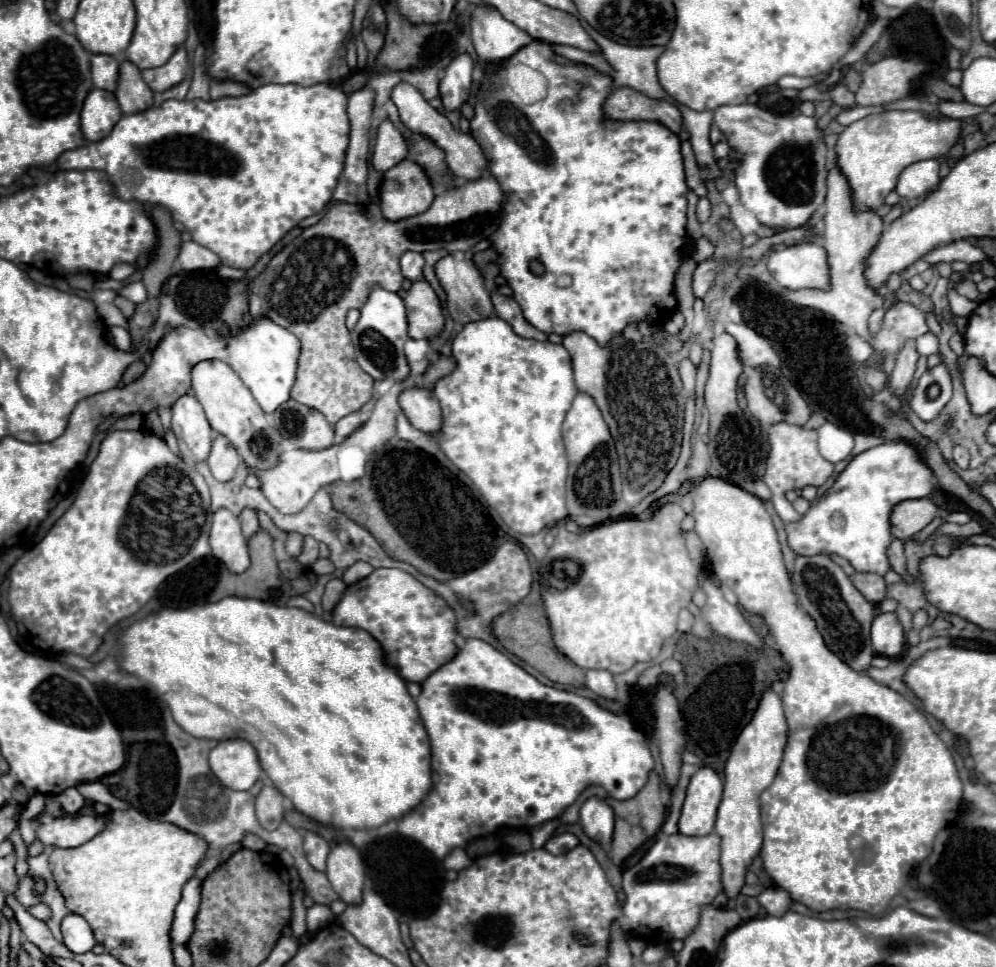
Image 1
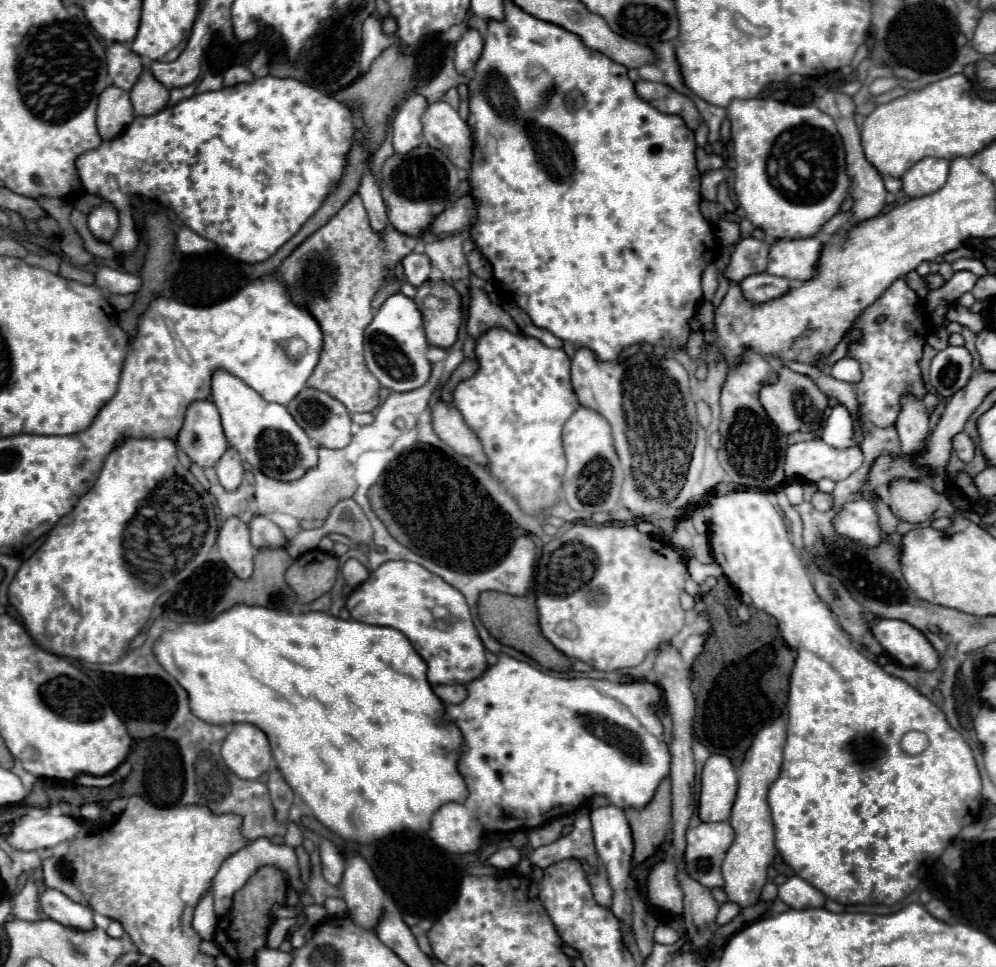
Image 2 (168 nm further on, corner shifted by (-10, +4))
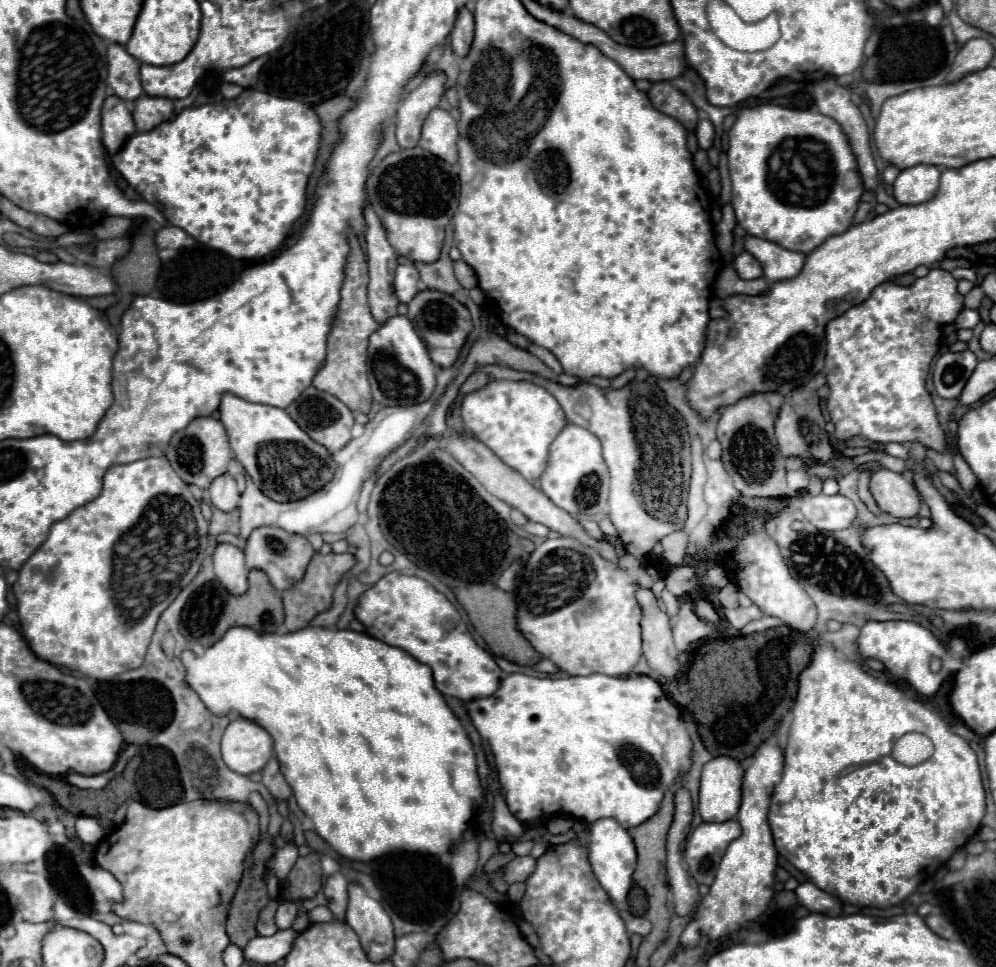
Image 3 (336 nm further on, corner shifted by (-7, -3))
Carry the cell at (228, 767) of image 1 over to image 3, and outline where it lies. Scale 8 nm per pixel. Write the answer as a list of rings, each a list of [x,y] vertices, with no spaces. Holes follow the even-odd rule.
[[[238,717],[224,731],[222,757],[236,773],[256,773],[272,757],[272,737],[256,721]]]

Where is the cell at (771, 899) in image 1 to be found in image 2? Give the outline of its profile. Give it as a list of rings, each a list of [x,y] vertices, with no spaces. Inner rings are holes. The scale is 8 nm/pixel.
[[[791,876],[785,884],[779,886],[779,898],[795,910],[821,908],[825,904],[825,896],[799,876]]]

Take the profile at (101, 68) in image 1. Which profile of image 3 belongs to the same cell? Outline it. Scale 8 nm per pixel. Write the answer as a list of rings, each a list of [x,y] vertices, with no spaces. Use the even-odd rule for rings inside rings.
[[[118,43],[108,45],[108,85],[124,101],[136,101],[144,93],[140,85],[140,61]]]

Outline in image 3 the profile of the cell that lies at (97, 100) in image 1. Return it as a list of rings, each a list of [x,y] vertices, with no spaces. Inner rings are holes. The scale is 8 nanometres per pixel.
[[[108,97],[102,105],[102,143],[110,155],[116,155],[120,147],[136,133],[130,107],[120,97]]]

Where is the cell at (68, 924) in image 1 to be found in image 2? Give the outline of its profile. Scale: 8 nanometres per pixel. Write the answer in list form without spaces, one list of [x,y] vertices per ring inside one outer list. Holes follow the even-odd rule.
[[[43,890],[43,894],[39,896],[41,900],[41,908],[43,912],[59,922],[59,924],[67,924],[67,928],[75,928],[79,932],[87,932],[87,928],[95,928],[95,920],[93,920],[93,910],[77,904],[73,900],[69,900],[65,894],[61,894],[59,890]]]

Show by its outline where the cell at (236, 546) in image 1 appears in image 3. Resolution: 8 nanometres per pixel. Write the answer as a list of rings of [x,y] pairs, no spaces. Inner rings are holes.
[[[220,543],[214,551],[214,573],[216,581],[230,593],[242,595],[248,591],[248,567],[244,553],[228,543]]]

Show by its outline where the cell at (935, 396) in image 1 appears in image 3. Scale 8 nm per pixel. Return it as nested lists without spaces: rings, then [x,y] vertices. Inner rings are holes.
[[[970,349],[962,353],[952,353],[952,351],[940,353],[932,371],[936,393],[944,399],[958,399],[976,363],[978,359]]]

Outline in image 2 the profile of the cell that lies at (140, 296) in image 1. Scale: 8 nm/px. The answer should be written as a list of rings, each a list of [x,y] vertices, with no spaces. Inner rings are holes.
[[[97,268],[95,272],[95,286],[99,286],[103,292],[111,294],[135,294],[141,288],[141,278],[129,272],[117,272],[111,268]]]

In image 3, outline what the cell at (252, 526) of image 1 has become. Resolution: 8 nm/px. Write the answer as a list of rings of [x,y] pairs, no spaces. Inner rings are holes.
[[[258,527],[248,537],[244,555],[248,569],[264,571],[276,591],[286,591],[292,583],[298,583],[304,577],[304,571],[314,555],[314,547],[304,535],[290,535],[278,527]]]

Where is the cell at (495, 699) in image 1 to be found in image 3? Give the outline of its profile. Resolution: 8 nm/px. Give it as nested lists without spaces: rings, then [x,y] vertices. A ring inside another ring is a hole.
[[[512,673],[512,675],[506,675],[502,679],[502,685],[494,695],[470,701],[468,711],[470,711],[470,717],[472,717],[474,727],[478,729],[480,737],[490,743],[490,749],[494,753],[498,780],[502,789],[506,791],[506,803],[508,803],[512,815],[522,823],[538,819],[540,811],[542,811],[542,815],[546,815],[546,817],[556,815],[556,813],[566,813],[566,815],[572,815],[576,819],[584,819],[588,823],[594,823],[596,819],[612,817],[624,829],[630,829],[630,827],[636,827],[636,825],[644,823],[646,819],[650,819],[660,809],[664,791],[682,773],[686,773],[692,767],[692,739],[690,739],[688,729],[686,729],[686,723],[680,719],[680,709],[666,697],[662,685],[648,675],[608,677],[608,675],[592,673],[592,675],[586,675],[586,677],[564,677],[564,679],[548,679],[546,677],[546,679],[538,679],[538,677],[522,675],[522,673]],[[562,761],[566,763],[566,769],[560,767]]]

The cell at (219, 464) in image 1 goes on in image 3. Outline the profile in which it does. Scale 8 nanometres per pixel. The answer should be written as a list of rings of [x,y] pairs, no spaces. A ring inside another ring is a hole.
[[[226,473],[220,479],[214,479],[210,485],[210,503],[220,511],[234,511],[238,507],[240,493],[236,489],[236,481]]]

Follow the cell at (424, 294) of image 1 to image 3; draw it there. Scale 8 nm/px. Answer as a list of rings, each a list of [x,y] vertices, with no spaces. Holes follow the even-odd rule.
[[[426,289],[426,291],[416,293],[416,297],[408,303],[406,317],[414,325],[420,339],[426,343],[430,359],[440,367],[452,367],[460,355],[460,349],[466,343],[468,333],[472,331],[472,319],[470,319],[468,309],[448,293]]]

